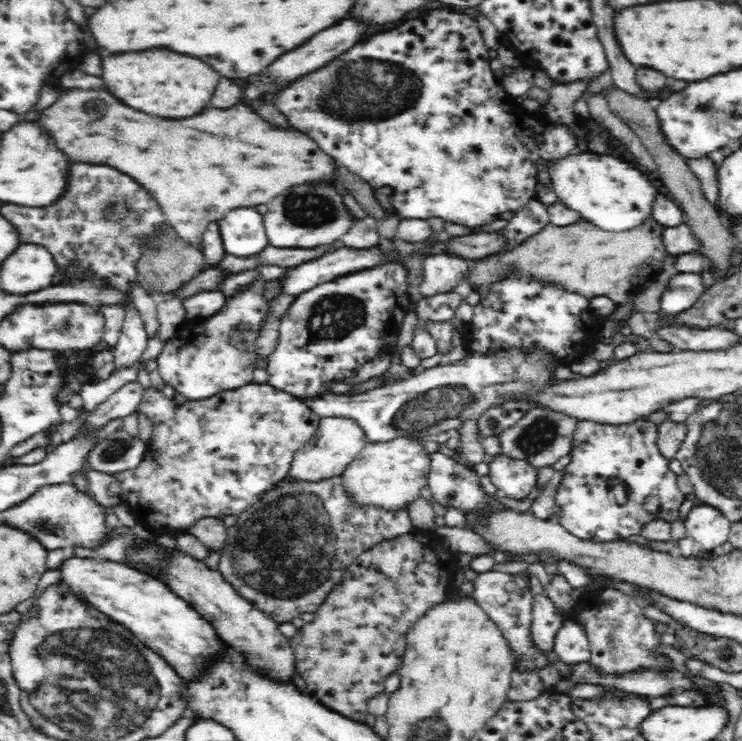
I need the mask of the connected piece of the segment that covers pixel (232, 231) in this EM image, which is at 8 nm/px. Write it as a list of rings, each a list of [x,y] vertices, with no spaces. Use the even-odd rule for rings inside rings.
[[[252,206],[228,211],[219,224],[226,254],[256,256],[269,246],[264,216]]]

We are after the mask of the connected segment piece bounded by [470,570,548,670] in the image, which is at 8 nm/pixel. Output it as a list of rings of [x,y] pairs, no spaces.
[[[498,570],[478,573],[478,577],[474,580],[474,590],[470,595],[475,600],[475,603],[484,609],[484,612],[502,631],[504,638],[510,645],[511,653],[514,653],[516,661],[522,659],[522,662],[518,664],[518,668],[521,668],[521,670],[540,670],[548,664],[546,655],[537,652],[531,646],[531,642],[529,642],[531,602],[534,594],[532,589],[530,589],[525,574],[508,574],[508,572],[498,572]]]

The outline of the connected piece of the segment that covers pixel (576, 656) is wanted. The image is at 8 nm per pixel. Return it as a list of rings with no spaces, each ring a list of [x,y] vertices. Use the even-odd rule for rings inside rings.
[[[571,617],[565,620],[562,628],[556,634],[553,651],[559,660],[571,666],[589,662],[591,658],[590,641],[584,624]]]

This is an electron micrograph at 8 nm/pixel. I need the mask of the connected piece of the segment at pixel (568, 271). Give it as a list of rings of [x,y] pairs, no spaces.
[[[586,220],[572,226],[546,224],[522,244],[474,260],[474,264],[465,272],[462,283],[468,284],[472,292],[478,292],[506,280],[508,276],[517,276],[529,278],[540,285],[558,287],[588,300],[608,296],[615,305],[624,305],[656,278],[662,269],[662,260],[669,255],[662,242],[666,228],[654,220],[645,224],[648,226],[636,226],[636,230],[628,230],[624,234],[600,230]]]

